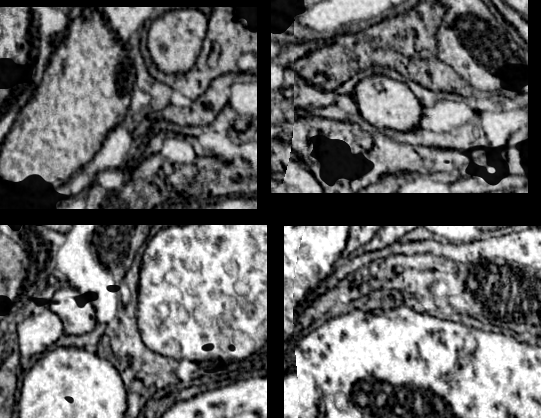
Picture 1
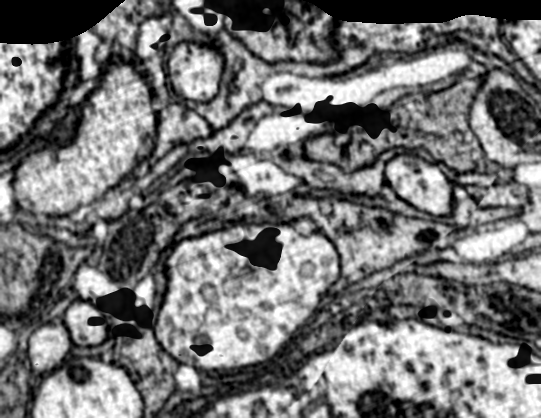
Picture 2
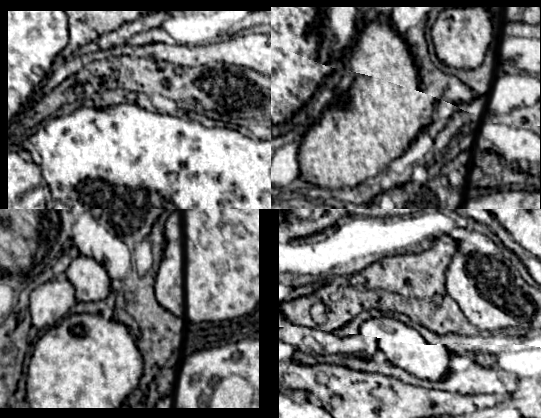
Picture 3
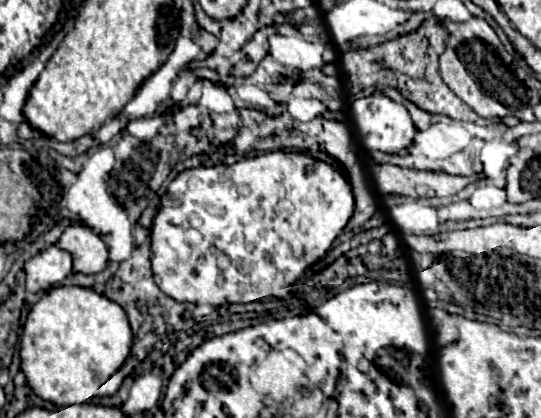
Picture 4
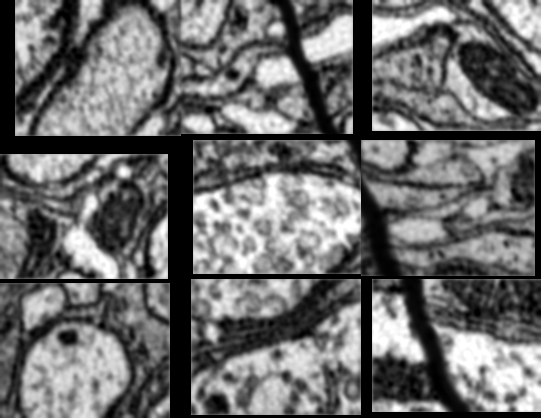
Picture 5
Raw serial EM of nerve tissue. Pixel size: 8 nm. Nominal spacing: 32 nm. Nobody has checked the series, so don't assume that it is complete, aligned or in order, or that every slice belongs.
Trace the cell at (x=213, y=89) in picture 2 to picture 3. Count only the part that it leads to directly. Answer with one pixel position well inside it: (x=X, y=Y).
(x=462, y=35)

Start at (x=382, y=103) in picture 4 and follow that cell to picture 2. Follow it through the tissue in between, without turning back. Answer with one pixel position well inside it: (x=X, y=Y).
(x=422, y=184)

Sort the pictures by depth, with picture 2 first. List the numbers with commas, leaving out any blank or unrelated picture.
2, 3, 5, 1, 4

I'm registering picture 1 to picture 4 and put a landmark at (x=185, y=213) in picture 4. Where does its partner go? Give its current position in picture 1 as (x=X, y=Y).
(x=163, y=271)

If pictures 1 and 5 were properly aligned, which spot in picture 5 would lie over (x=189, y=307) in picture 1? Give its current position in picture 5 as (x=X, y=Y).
(x=219, y=268)

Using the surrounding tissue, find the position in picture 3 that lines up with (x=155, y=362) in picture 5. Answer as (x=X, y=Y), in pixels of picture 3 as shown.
(x=163, y=356)

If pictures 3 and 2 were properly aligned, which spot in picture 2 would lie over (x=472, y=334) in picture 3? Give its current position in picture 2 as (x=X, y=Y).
(x=489, y=169)

